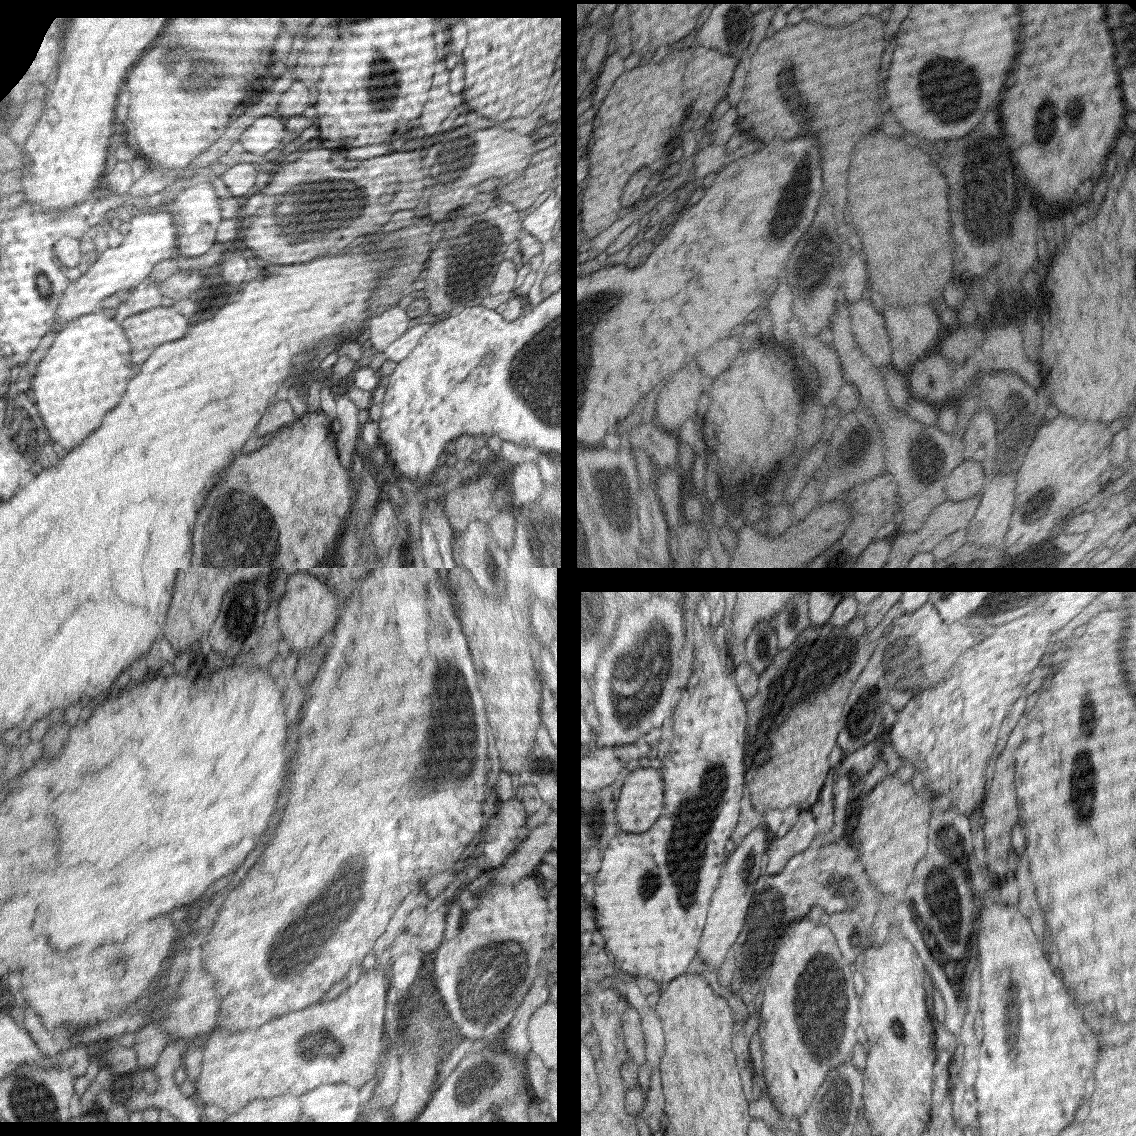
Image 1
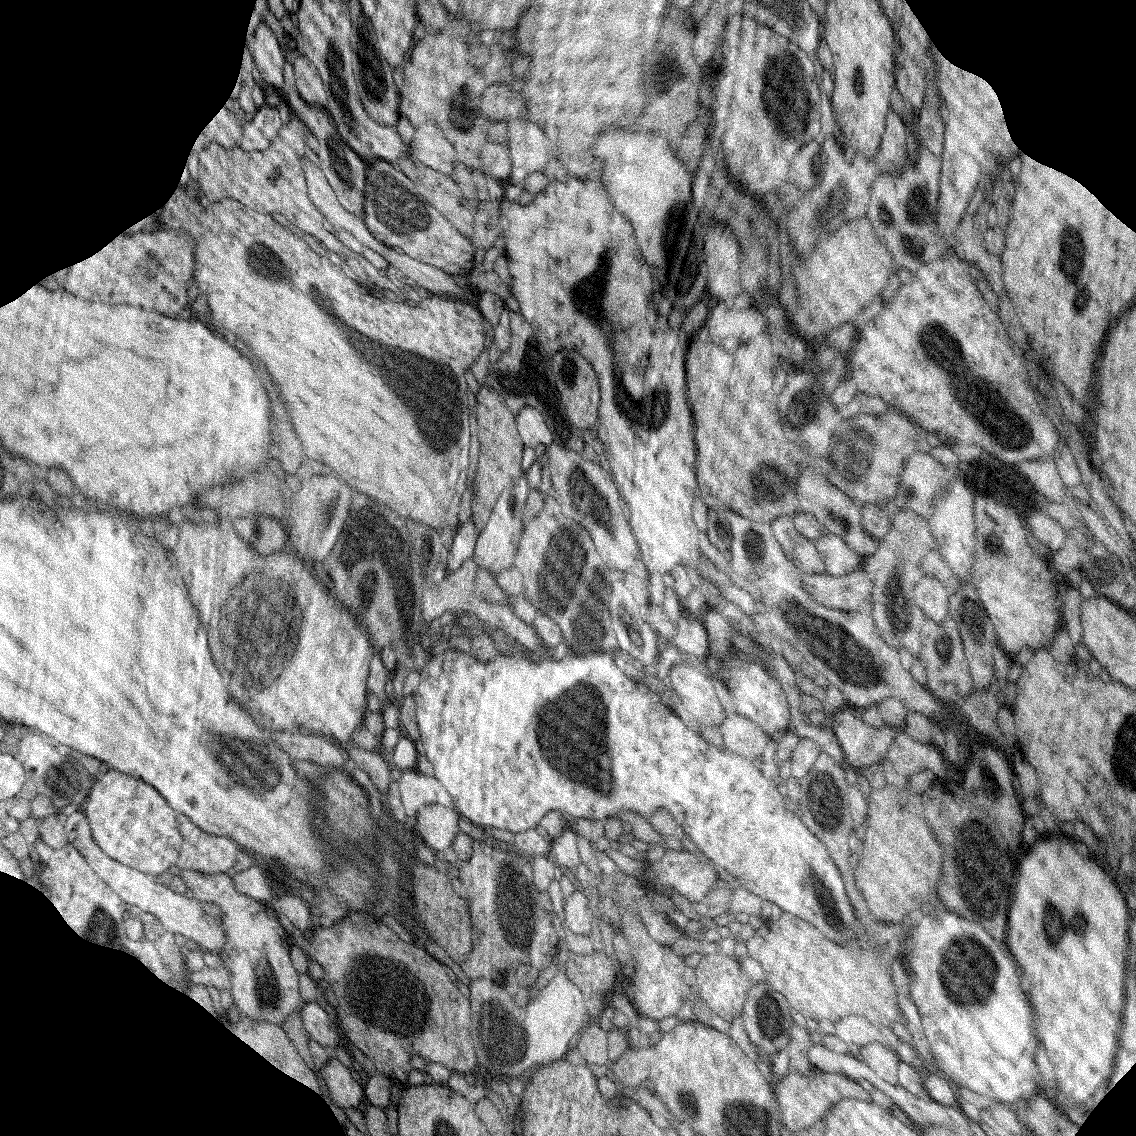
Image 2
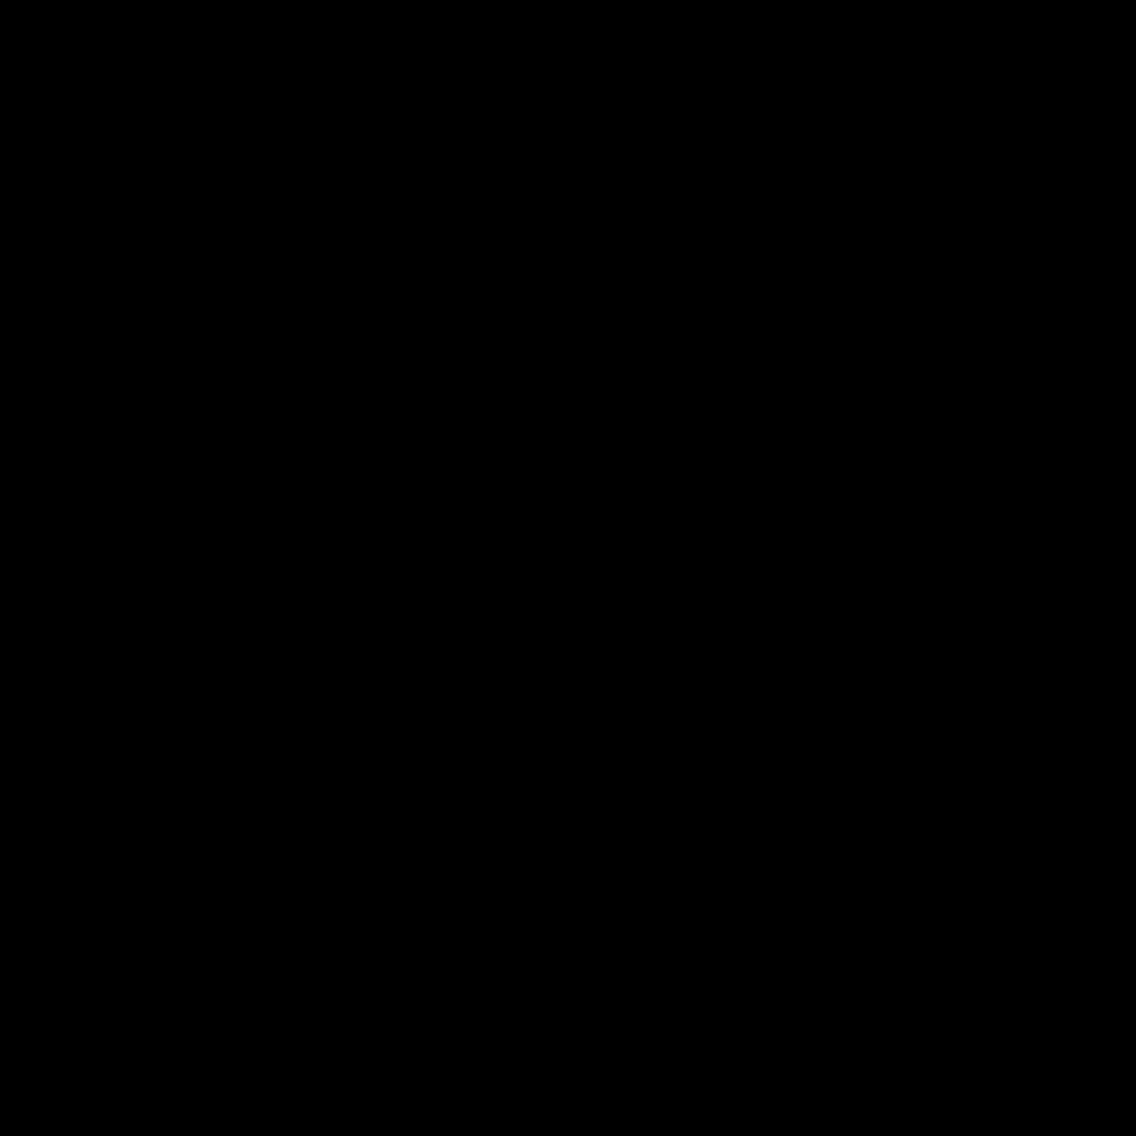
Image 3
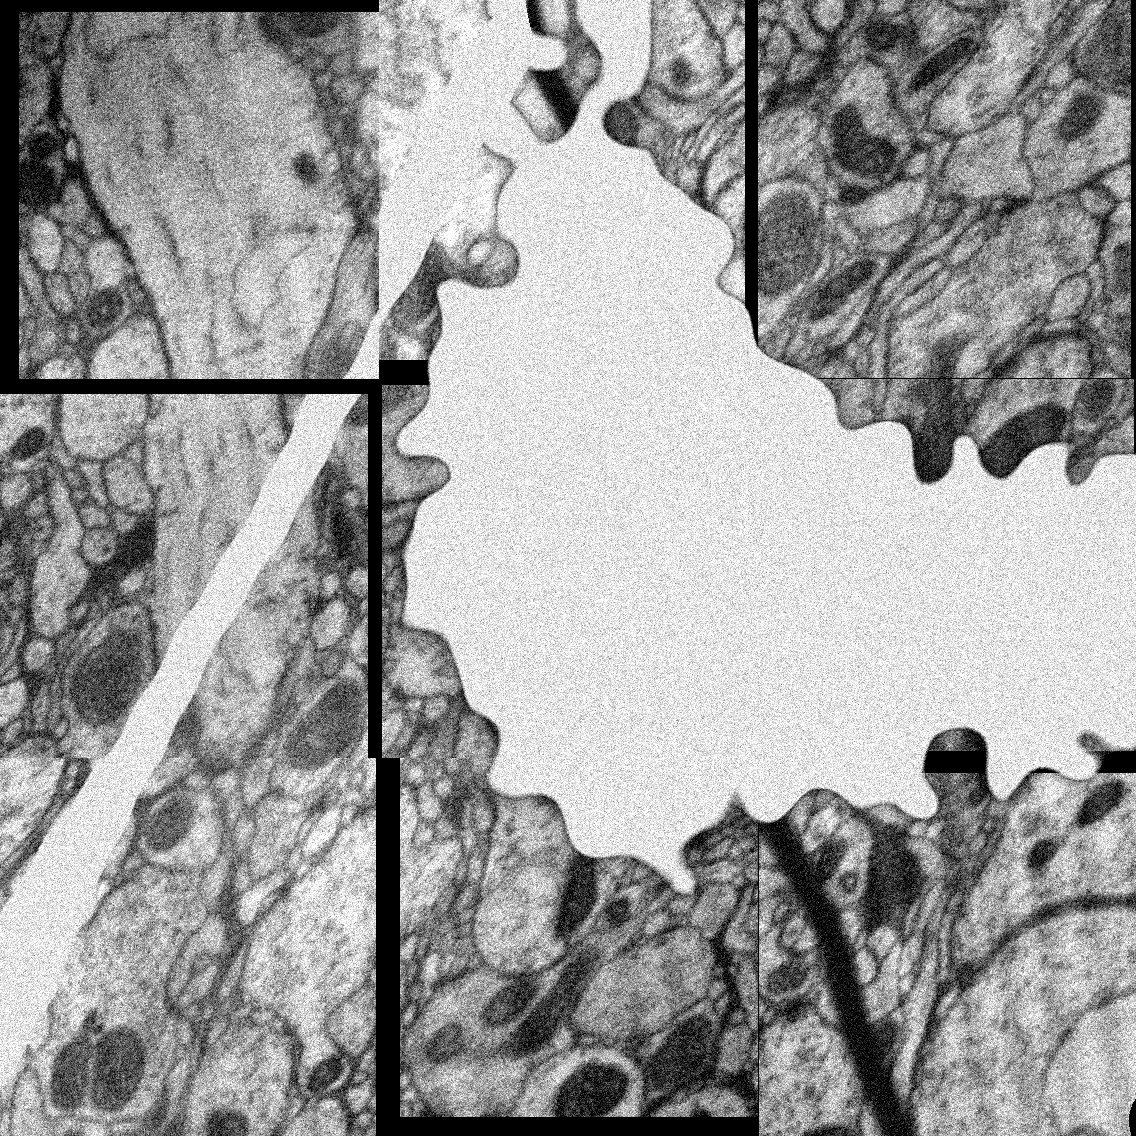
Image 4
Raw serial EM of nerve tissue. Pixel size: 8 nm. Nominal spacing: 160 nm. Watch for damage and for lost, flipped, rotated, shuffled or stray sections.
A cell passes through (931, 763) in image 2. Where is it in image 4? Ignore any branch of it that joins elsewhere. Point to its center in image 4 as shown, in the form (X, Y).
(717, 901)

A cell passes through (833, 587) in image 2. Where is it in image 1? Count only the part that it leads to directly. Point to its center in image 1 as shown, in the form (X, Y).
(759, 563)

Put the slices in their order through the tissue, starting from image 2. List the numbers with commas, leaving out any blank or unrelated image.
2, 1, 4

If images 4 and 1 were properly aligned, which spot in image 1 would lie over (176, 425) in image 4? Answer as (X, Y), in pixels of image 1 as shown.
(156, 402)

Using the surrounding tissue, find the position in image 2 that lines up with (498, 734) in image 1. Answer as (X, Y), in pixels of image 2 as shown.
(481, 410)

